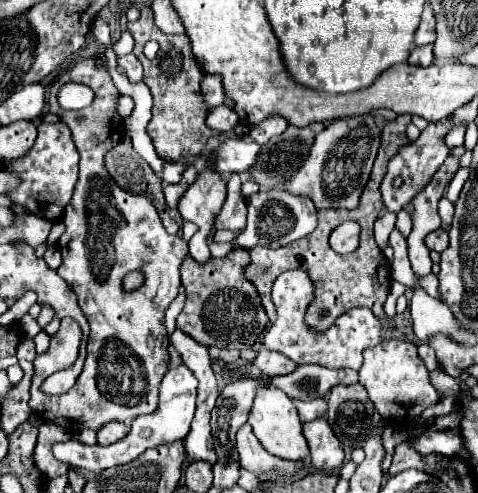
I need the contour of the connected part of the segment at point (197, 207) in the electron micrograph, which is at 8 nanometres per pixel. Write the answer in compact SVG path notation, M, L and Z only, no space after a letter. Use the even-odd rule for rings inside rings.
M204 170L198 174L196 182L188 186L184 196L178 202L178 212L182 220L198 226L196 234L190 238L188 248L190 256L204 264L210 260L210 248L206 246L206 238L214 228L214 218L218 216L222 204L226 200L226 182L214 170Z

